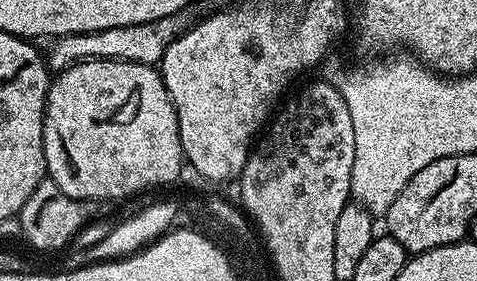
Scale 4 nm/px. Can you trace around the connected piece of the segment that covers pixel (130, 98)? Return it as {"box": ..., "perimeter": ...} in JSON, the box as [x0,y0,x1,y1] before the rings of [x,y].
{"box":[43,59,185,199],"perimeter":[[[94,59],[84,63],[74,63],[71,67],[58,72],[51,80],[51,88],[47,94],[47,104],[43,114],[43,152],[47,162],[46,174],[65,193],[74,199],[123,199],[126,195],[135,195],[146,187],[163,187],[166,183],[175,183],[185,164],[183,146],[177,125],[177,113],[173,101],[163,84],[163,76],[155,67],[141,65],[133,61],[117,61],[116,59]]]}

